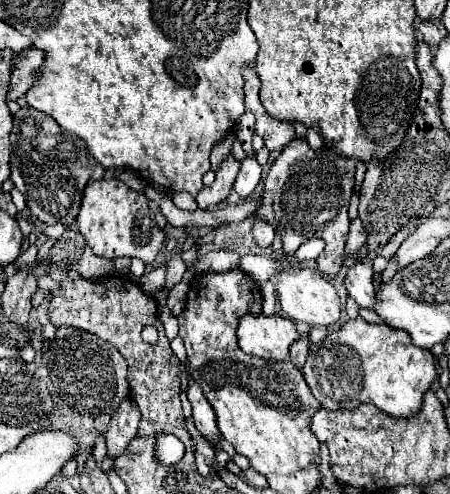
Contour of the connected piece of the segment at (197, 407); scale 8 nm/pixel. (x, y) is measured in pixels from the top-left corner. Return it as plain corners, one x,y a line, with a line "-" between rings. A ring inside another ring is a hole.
189,376
189,390
187,390
187,398
193,406
193,420
197,430
211,442
217,444
221,440
217,422
215,422
215,412
211,408
211,404
207,402
207,398
203,398
203,392
199,390
199,386
193,382
193,378

